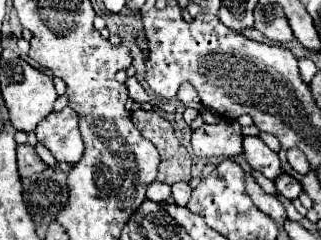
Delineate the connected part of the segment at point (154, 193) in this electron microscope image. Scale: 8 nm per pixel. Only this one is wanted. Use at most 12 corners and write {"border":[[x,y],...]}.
{"border":[[155,181],[147,189],[147,199],[163,201],[171,197],[171,187]]}

